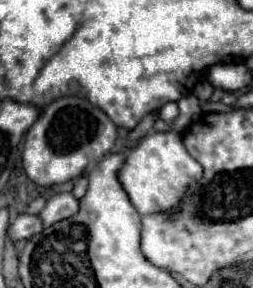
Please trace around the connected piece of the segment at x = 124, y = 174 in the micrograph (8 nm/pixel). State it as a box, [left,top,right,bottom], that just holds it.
[119,133,203,215]

